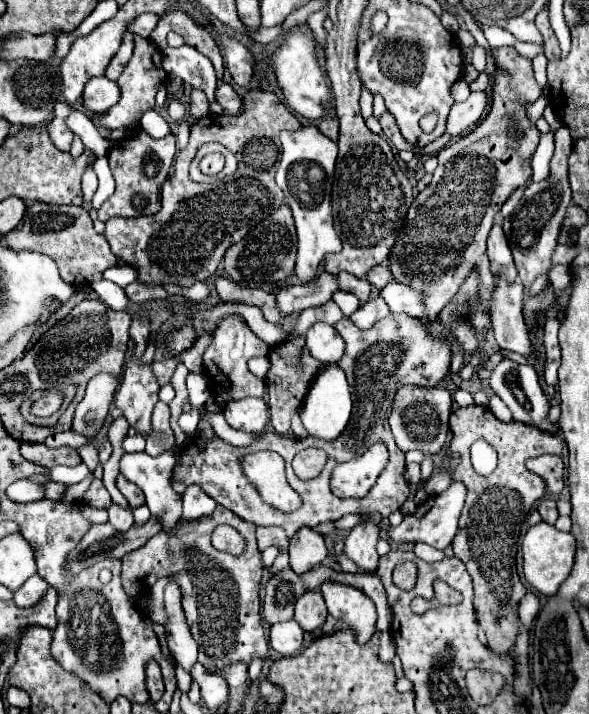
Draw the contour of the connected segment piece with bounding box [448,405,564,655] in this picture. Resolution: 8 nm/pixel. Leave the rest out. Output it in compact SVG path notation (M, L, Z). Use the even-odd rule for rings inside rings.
M470 405L460 407L450 415L452 441L448 445L448 457L458 455L460 463L452 471L452 481L462 481L468 489L466 505L460 517L458 533L454 537L452 549L456 557L466 565L474 581L474 609L476 621L486 635L486 647L494 653L510 655L518 637L518 605L526 595L526 587L520 583L516 571L516 551L520 527L530 513L532 505L540 501L546 493L544 481L526 469L528 457L538 457L544 453L562 455L564 437L544 435L536 427L524 423L502 423L488 407ZM478 439L488 441L498 453L498 467L490 475L478 475L470 460L470 445Z

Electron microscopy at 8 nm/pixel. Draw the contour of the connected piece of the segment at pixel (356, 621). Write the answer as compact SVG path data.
M326 581L320 591L328 613L354 629L358 643L366 643L376 633L376 609L364 593L336 581Z

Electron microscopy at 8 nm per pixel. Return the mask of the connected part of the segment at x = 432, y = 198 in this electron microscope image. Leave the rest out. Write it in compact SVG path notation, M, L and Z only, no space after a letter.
M498 47L492 51L492 55L496 59L496 77L492 83L492 109L488 117L466 137L454 141L452 145L444 147L438 153L438 167L432 175L432 181L428 189L424 189L414 197L408 209L408 215L404 219L404 225L392 247L392 253L388 255L388 269L394 281L416 287L418 291L424 293L426 325L436 321L438 313L456 295L458 287L468 277L468 271L472 271L480 255L486 253L488 233L504 201L510 197L514 189L518 189L520 185L526 185L532 175L530 157L536 151L540 131L530 125L524 111L524 103L536 101L542 95L542 87L538 87L532 75L530 59L522 57L514 47Z

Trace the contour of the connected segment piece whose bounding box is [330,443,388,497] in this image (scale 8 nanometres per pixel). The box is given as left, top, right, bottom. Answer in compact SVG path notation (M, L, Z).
M384 443L372 445L364 455L356 457L354 463L340 463L332 471L332 491L338 497L364 497L368 489L376 483L386 461L388 451Z

